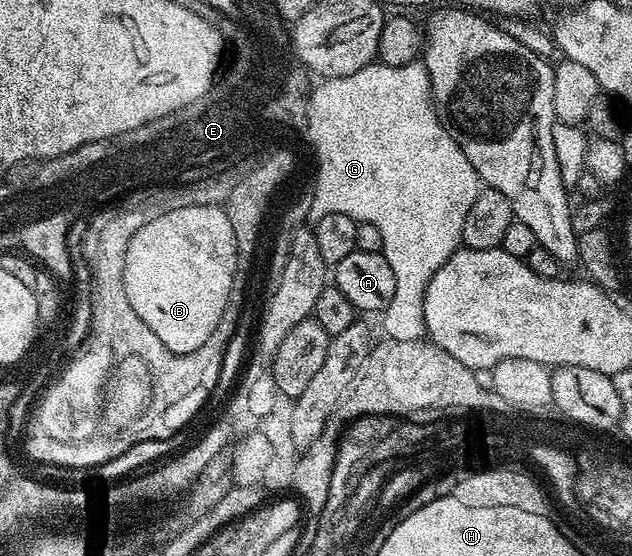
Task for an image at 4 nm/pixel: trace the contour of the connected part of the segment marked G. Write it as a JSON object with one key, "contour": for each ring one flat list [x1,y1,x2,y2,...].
{"contour":[[372,62,365,65,361,70,357,70,355,74,345,74,344,76,332,76,319,82,312,92,306,97,306,101,311,104,311,136,315,136,315,144,319,144,319,164,317,165,317,171,313,176,313,185,315,184,315,190,310,193,309,198,315,201,315,210,309,214,312,221,325,218,325,214,349,214,349,218,353,218,359,224,368,224,369,226,377,226,377,231,381,233,381,242,383,243,383,256,389,262,389,267,393,270,393,279,397,282,397,290,393,294,393,302,389,302,389,306,381,314,381,320,383,320,383,328,385,331,386,339,389,340,417,340,424,335,425,329,423,327,423,303,425,302,425,290,429,286,429,282,433,278,433,274,437,274,437,270,441,270,441,266,447,261,451,255,457,251,460,247,463,239,463,227,465,226,465,218,469,214,469,210,473,210,473,202,477,202,479,193,481,191,481,181,477,170,473,170,473,162,469,162,469,158,465,158,465,154,461,150,461,146,451,136,451,133,443,127,443,123,439,120,438,114,435,113,435,104,431,100,431,83,429,82,429,74,427,69,423,67,422,63,414,62,406,64,405,66,385,66,378,62]]}

